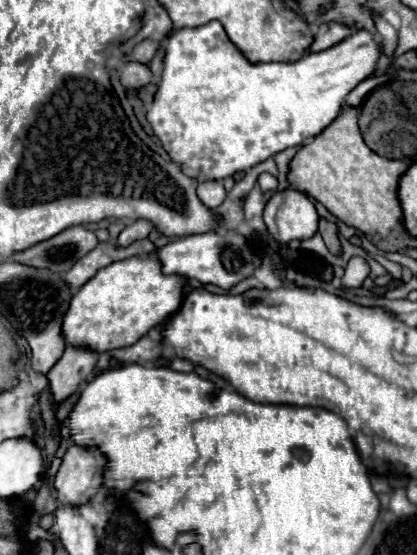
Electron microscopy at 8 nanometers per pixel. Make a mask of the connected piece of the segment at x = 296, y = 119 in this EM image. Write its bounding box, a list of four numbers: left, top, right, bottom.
[146,21,382,181]

